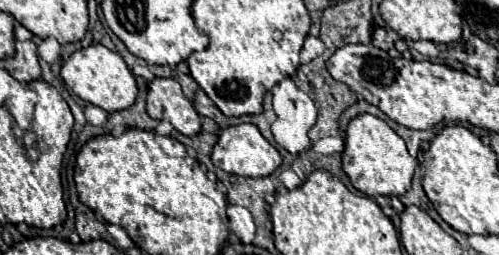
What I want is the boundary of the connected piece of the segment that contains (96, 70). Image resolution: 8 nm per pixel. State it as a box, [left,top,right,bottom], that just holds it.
[61,44,137,112]

